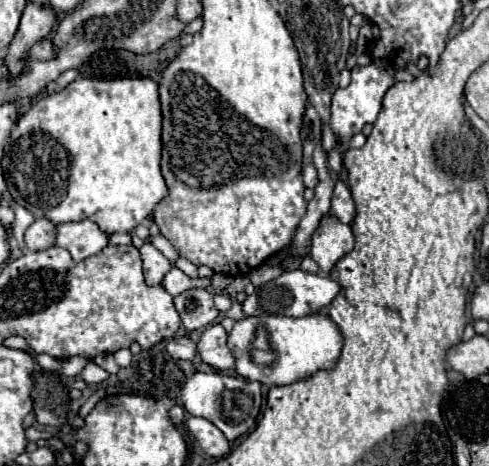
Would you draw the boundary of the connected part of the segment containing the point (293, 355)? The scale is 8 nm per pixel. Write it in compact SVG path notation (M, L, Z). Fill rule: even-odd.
M326 313L306 317L260 315L236 321L228 333L228 347L236 359L236 373L248 381L258 381L268 387L292 385L310 379L316 371L332 371L338 363L344 339L338 325Z

